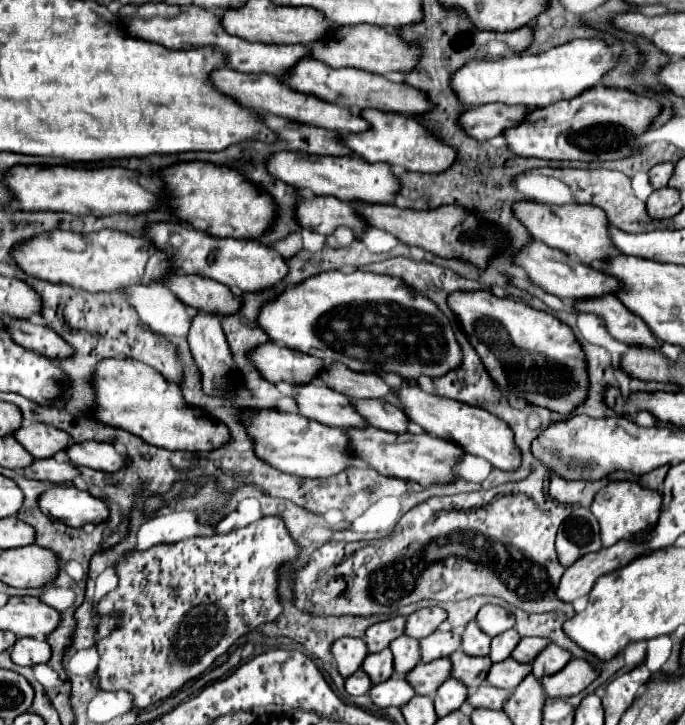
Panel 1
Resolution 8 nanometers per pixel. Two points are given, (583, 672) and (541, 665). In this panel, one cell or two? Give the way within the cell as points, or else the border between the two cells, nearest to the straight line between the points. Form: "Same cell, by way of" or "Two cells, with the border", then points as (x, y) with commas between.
Two cells, with the border (540, 679), (543, 677), (548, 677), (550, 674), (559, 673), (560, 670), (564, 669), (564, 666), (568, 665), (568, 662), (573, 657)

